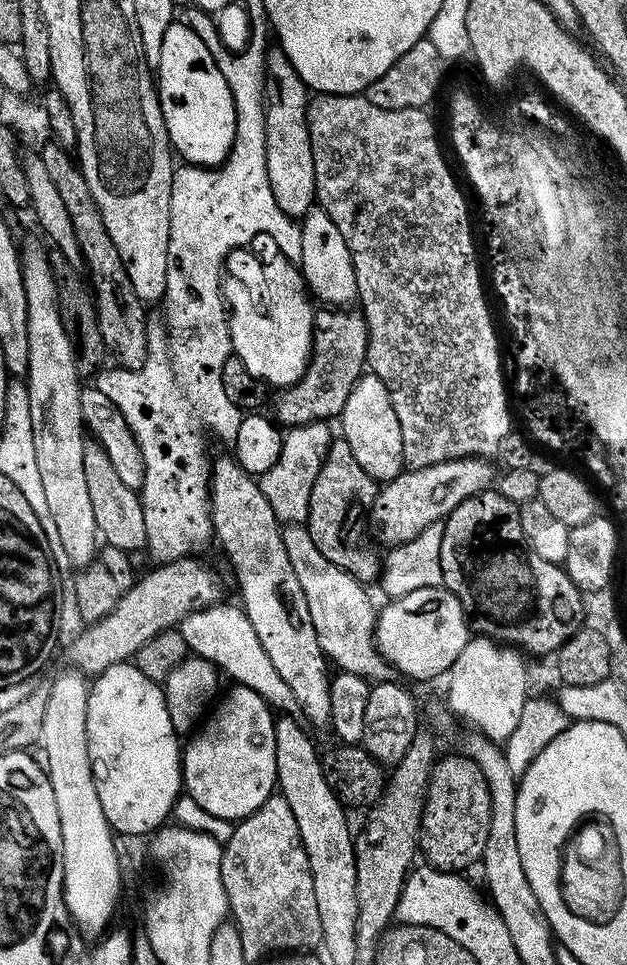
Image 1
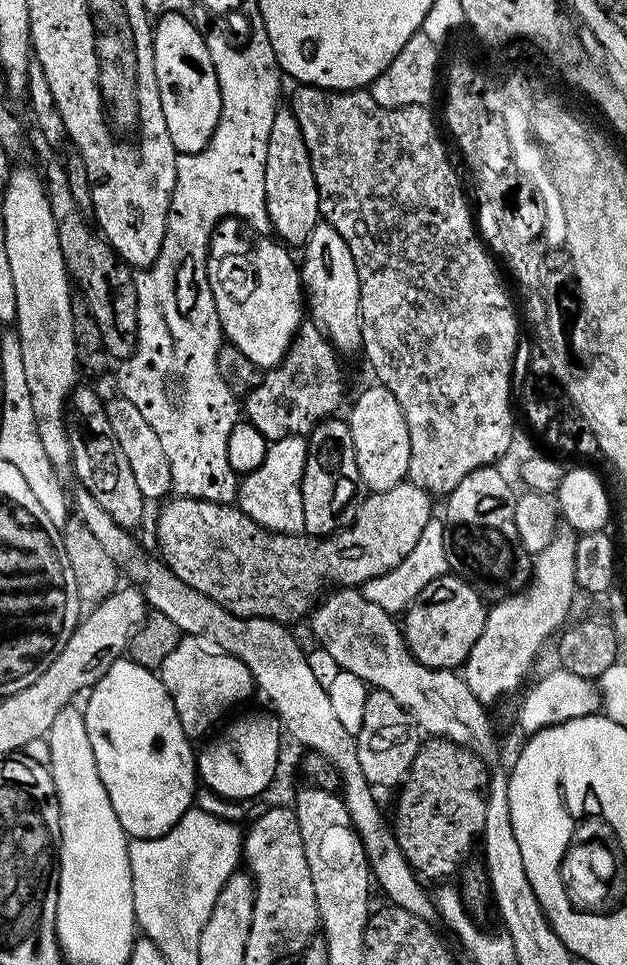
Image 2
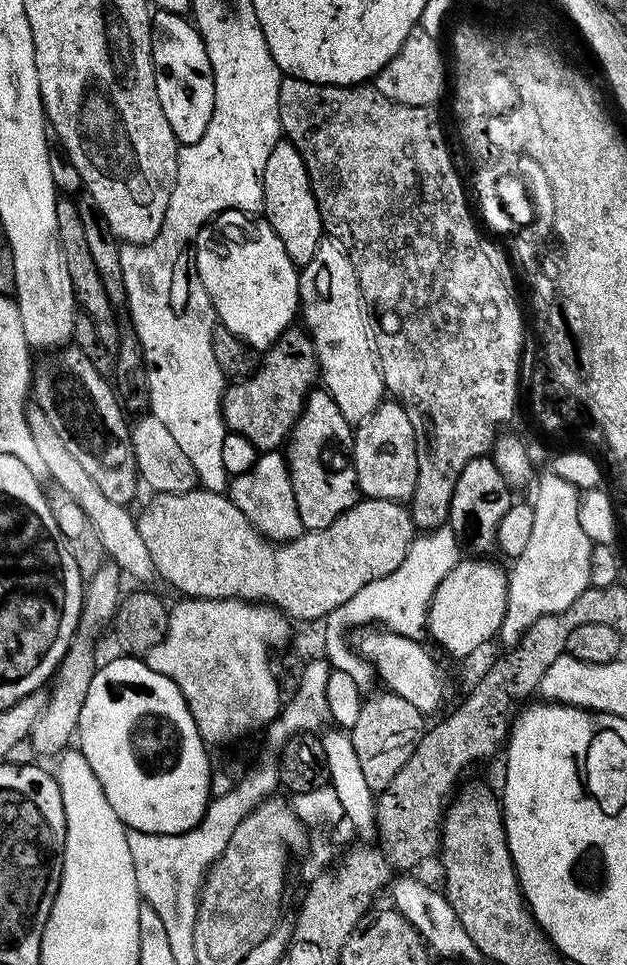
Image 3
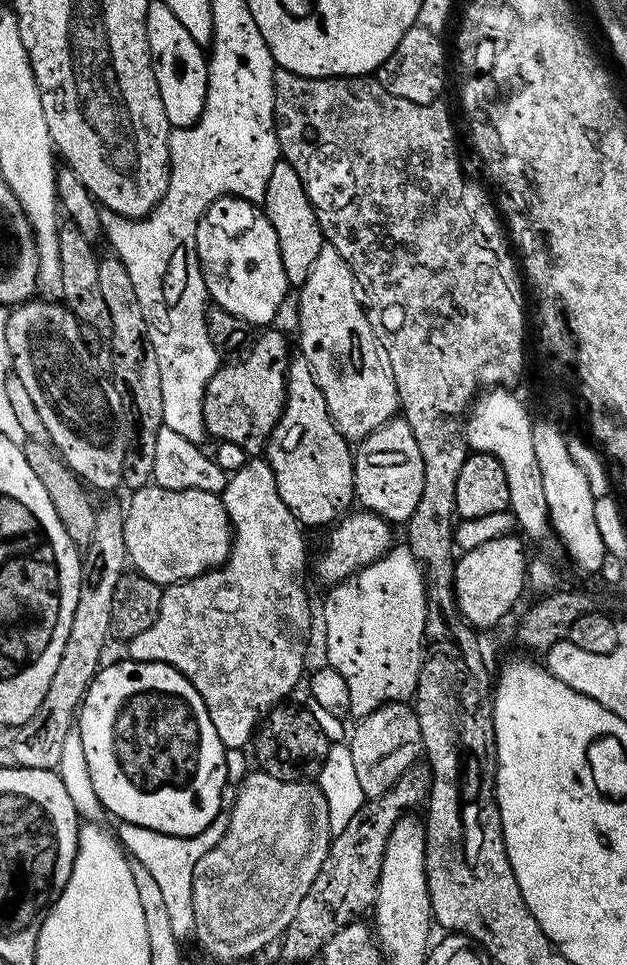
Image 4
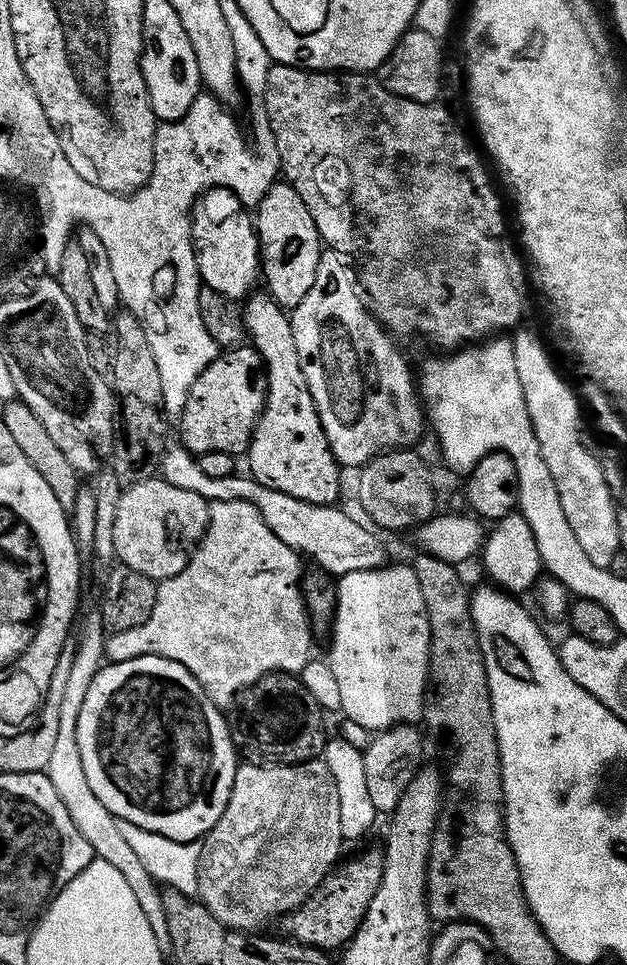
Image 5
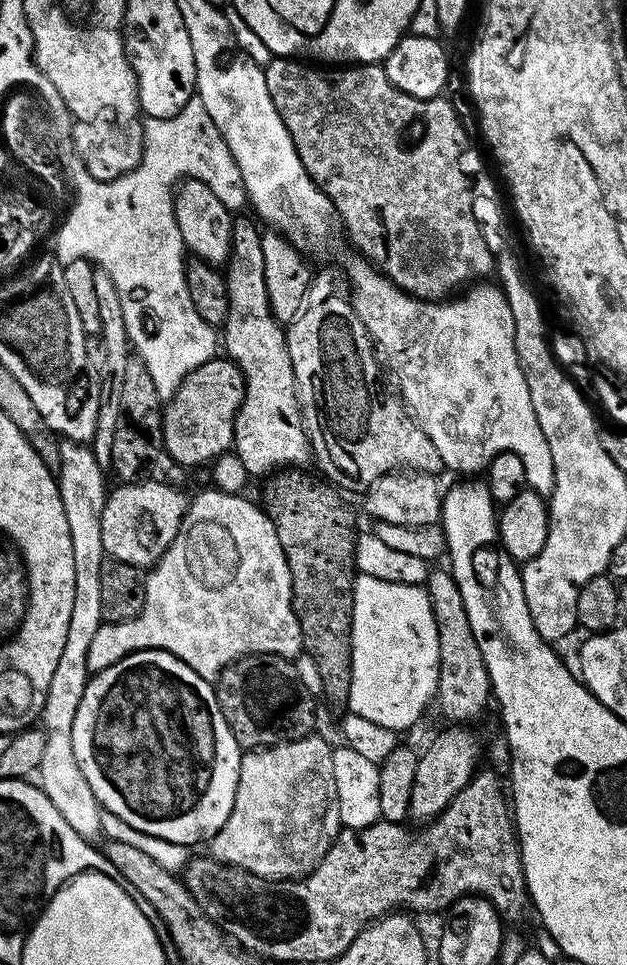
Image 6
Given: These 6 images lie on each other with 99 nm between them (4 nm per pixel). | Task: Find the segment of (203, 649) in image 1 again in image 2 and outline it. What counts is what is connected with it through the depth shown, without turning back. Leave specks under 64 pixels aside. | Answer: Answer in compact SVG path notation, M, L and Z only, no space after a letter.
M77 487L74 492L74 508L80 511L79 523L102 545L102 550L110 554L117 568L123 570L133 585L139 586L147 607L154 612L166 614L174 626L178 626L185 636L195 636L209 640L209 645L230 656L237 656L247 666L252 675L252 683L269 700L271 711L278 717L283 731L288 732L309 752L322 754L334 764L340 775L342 799L352 819L352 826L360 836L362 846L366 850L368 866L372 869L375 883L389 896L391 903L402 910L410 910L410 914L418 914L423 920L432 922L438 913L430 892L423 888L421 877L412 871L408 859L396 841L393 825L380 813L380 804L376 801L377 793L369 784L366 774L362 774L362 766L358 766L358 746L356 738L345 730L330 707L327 688L323 688L310 670L306 654L299 648L293 633L285 625L275 620L263 618L245 618L228 612L218 602L206 598L206 594L198 594L194 586L186 586L182 578L174 575L166 567L163 560L147 556L136 545L133 533L127 528L118 526L98 502L85 488Z

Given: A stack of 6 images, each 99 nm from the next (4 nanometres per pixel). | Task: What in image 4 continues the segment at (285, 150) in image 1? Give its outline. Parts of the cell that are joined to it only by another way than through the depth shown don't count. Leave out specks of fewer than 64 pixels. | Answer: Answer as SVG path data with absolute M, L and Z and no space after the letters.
M281 158L276 161L274 174L270 174L270 182L266 182L266 194L262 201L264 214L270 226L278 234L278 250L282 254L282 270L286 270L289 285L299 286L310 278L310 270L314 266L314 258L326 247L324 233L320 231L320 223L312 208L310 198L304 189L304 180L300 172L294 170Z

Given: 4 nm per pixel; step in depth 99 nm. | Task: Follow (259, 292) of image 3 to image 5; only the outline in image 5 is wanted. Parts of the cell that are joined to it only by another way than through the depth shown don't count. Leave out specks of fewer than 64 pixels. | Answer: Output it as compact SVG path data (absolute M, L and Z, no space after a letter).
M207 188L196 198L196 205L192 208L192 249L203 287L212 288L218 294L226 294L226 298L237 302L243 301L257 287L258 277L262 272L260 237L249 209L244 207L229 188Z

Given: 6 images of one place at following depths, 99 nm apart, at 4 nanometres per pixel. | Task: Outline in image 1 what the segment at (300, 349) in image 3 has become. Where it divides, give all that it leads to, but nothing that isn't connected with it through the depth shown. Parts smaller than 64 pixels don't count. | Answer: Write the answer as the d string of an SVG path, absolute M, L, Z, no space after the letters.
M324 306L312 318L312 355L308 357L308 369L298 382L289 384L275 393L276 401L272 408L276 411L274 420L285 429L297 428L303 424L328 422L339 417L340 411L346 406L346 398L350 398L350 390L359 382L368 363L368 324L364 314L359 310L349 310L344 306Z

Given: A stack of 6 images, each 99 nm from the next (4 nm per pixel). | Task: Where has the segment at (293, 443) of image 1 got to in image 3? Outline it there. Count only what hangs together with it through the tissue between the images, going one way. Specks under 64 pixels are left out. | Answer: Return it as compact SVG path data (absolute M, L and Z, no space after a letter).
M283 451L259 453L256 464L246 470L246 474L231 477L230 495L238 510L242 510L261 536L269 541L293 540L305 531L302 518L298 518L298 502L294 498L294 486L290 482L288 462Z

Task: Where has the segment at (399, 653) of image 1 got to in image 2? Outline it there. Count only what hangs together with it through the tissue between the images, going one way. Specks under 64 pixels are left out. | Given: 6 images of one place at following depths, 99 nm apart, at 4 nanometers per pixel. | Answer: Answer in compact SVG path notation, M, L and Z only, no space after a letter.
M463 575L434 578L402 616L405 641L414 658L432 668L459 669L486 626L486 601Z

